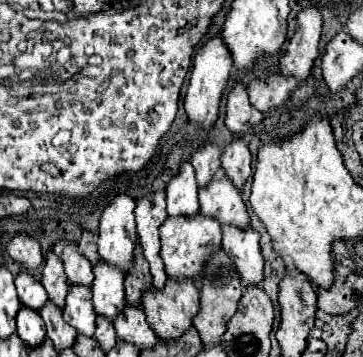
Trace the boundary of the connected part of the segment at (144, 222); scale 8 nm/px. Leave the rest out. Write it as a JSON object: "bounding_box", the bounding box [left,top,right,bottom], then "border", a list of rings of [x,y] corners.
{"bounding_box":[135,192,167,290],"border":[[[155,192],[155,194],[149,194],[141,200],[137,200],[135,222],[137,222],[139,244],[149,262],[149,268],[151,268],[153,288],[157,288],[157,290],[161,290],[167,282],[167,274],[163,270],[161,256],[159,256],[159,226],[165,220],[167,220],[165,192]]]}

